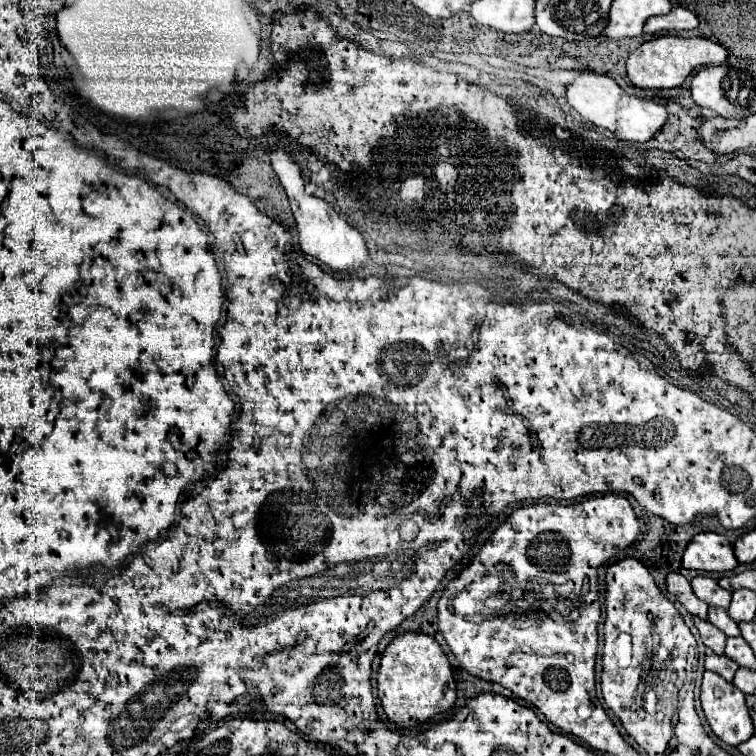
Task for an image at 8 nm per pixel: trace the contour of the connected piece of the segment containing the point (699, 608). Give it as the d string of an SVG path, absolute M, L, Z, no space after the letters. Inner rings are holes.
M672 572L668 574L666 578L666 588L672 596L676 596L676 600L692 614L692 616L698 616L698 618L704 618L706 620L706 612L708 612L708 606L702 604L702 600L698 600L690 588L690 582L678 574L678 572Z

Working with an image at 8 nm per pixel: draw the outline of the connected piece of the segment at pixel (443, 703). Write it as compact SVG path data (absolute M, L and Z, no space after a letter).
M398 634L382 654L376 680L384 712L398 726L416 726L440 712L450 710L456 702L456 682L452 678L450 662L440 644L428 634Z

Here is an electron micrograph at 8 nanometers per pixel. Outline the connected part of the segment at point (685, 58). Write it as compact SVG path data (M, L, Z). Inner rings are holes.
M660 36L652 38L644 44L640 44L628 58L626 70L628 78L636 88L648 88L648 90L662 90L662 88L678 88L684 84L690 72L712 66L712 64L724 64L726 62L726 50L712 42L702 38L680 38L680 36Z

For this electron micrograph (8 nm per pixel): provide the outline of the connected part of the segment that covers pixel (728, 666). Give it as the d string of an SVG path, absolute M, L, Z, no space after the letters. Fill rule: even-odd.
M706 648L706 662L704 662L706 670L712 670L716 674L720 674L724 680L732 682L736 670L738 670L738 664L734 660L730 660L728 656L718 656L714 652L710 652L710 648Z

